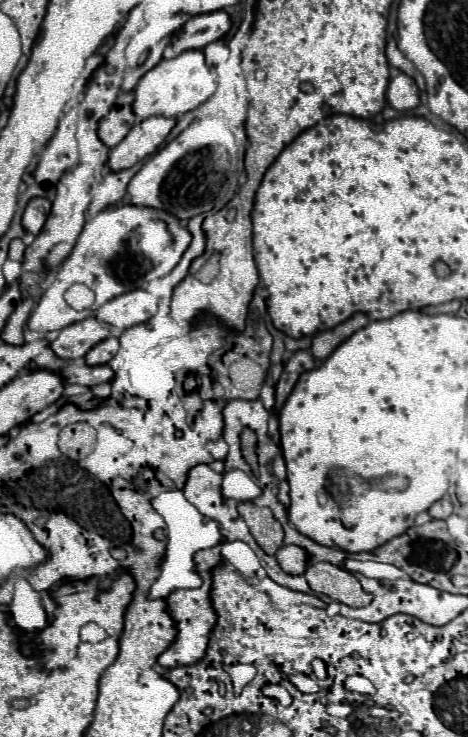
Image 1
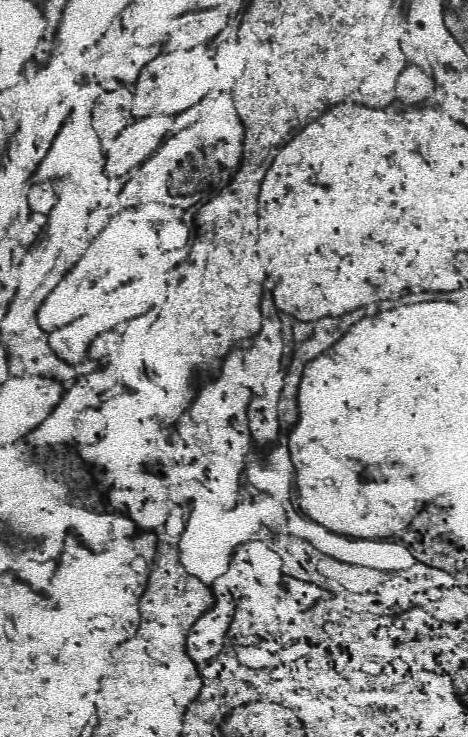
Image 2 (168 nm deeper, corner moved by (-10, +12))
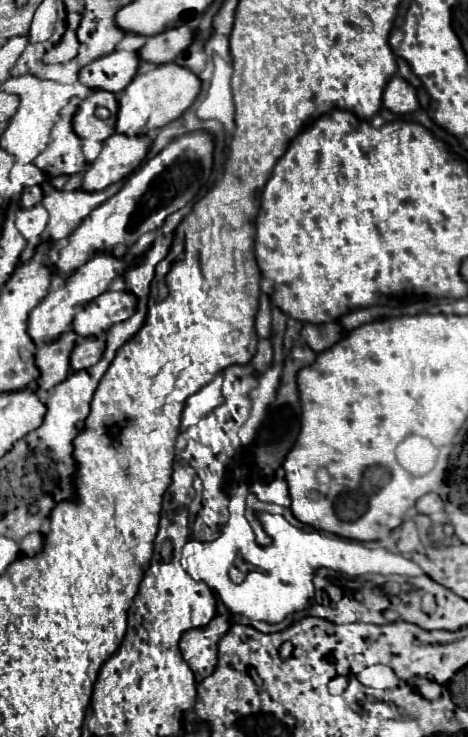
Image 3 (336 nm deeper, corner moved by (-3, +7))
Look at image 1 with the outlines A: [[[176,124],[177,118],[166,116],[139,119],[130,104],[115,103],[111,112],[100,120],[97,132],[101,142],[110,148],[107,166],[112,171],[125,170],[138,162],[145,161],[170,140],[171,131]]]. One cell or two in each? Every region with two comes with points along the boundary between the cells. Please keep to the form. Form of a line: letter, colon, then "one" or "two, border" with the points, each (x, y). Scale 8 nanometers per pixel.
A: two, border (138, 118), (122, 139), (110, 149)

